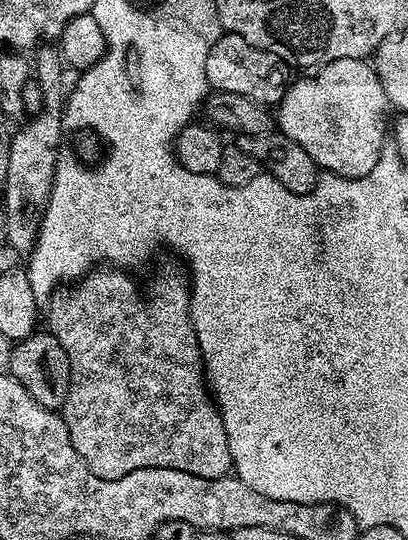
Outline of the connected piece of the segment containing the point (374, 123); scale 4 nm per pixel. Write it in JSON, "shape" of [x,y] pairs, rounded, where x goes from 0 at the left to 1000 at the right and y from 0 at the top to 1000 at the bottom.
{"shape":[[[824,109],[814,117],[787,122],[777,131],[740,144],[703,169],[679,189],[679,237],[706,257],[716,257],[745,280],[755,280],[760,293],[775,300],[782,315],[821,328],[890,328],[922,309],[922,302],[941,287],[936,267],[951,261],[951,224],[946,231],[946,163],[936,159],[936,146],[924,126],[907,122],[904,111]]]}

